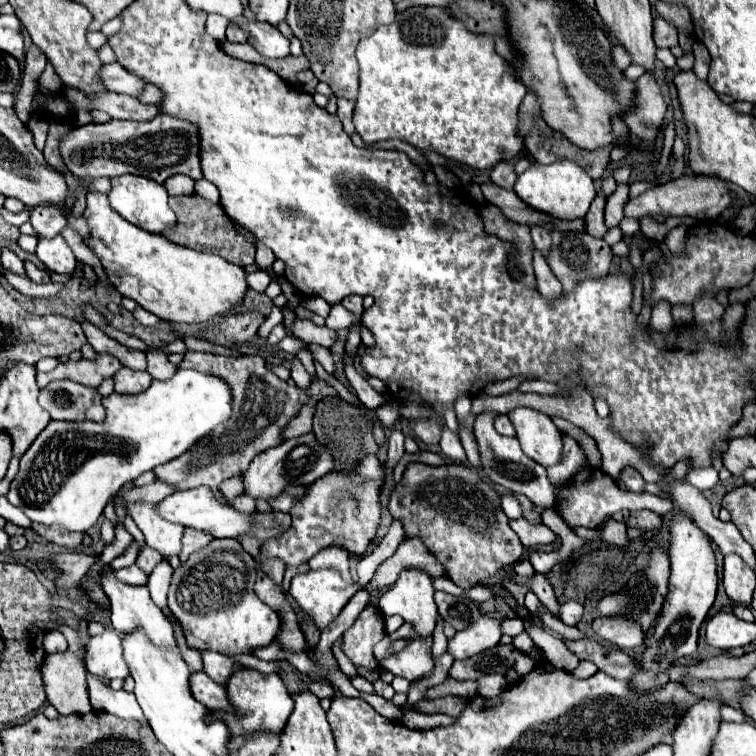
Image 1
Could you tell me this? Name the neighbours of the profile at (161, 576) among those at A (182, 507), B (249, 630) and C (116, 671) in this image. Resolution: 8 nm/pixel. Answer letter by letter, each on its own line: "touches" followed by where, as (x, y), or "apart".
A: apart
B: touches (167, 593)
C: apart

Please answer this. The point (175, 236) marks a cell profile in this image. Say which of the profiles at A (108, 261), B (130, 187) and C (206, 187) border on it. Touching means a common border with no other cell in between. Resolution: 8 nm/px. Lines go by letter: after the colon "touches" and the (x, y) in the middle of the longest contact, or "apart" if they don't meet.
A: touches (183, 245)
B: touches (173, 212)
C: touches (206, 198)

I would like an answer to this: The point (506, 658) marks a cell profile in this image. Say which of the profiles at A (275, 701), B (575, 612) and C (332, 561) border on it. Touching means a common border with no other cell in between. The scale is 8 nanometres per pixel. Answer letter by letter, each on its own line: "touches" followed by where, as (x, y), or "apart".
A: apart
B: apart
C: apart

